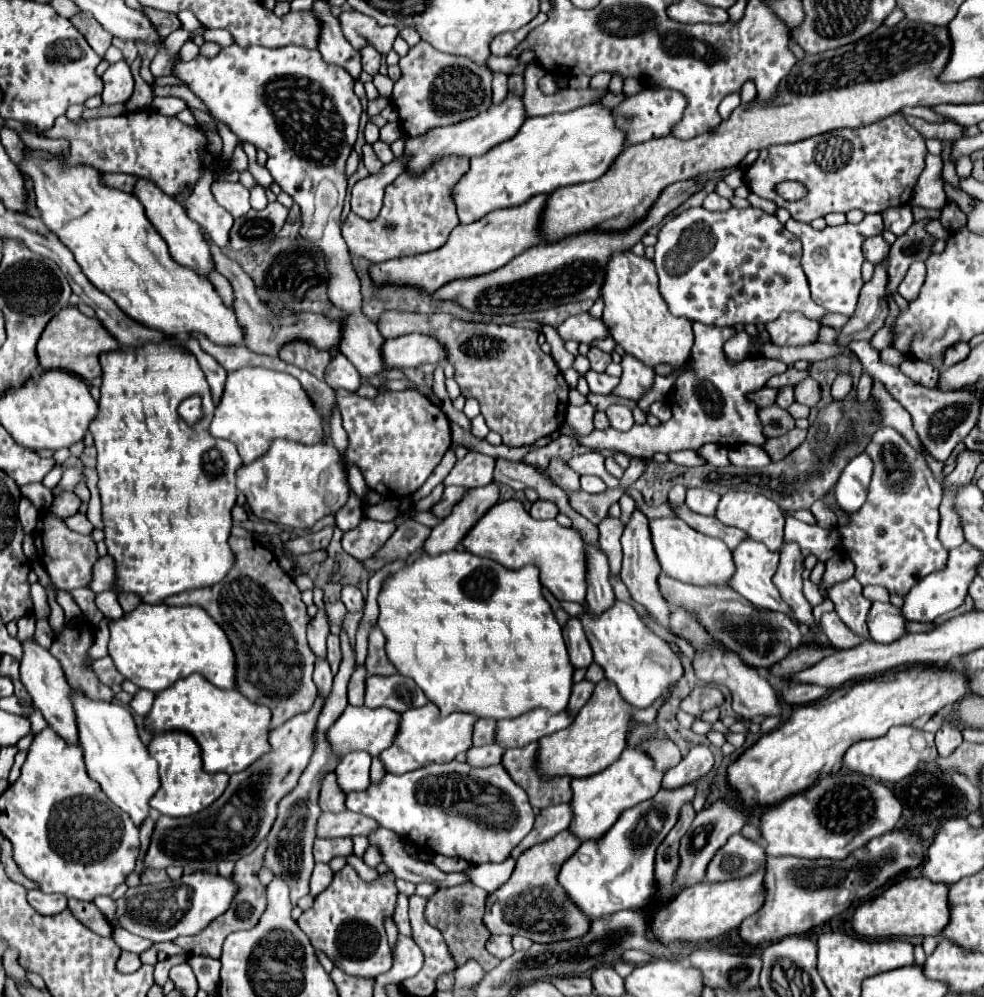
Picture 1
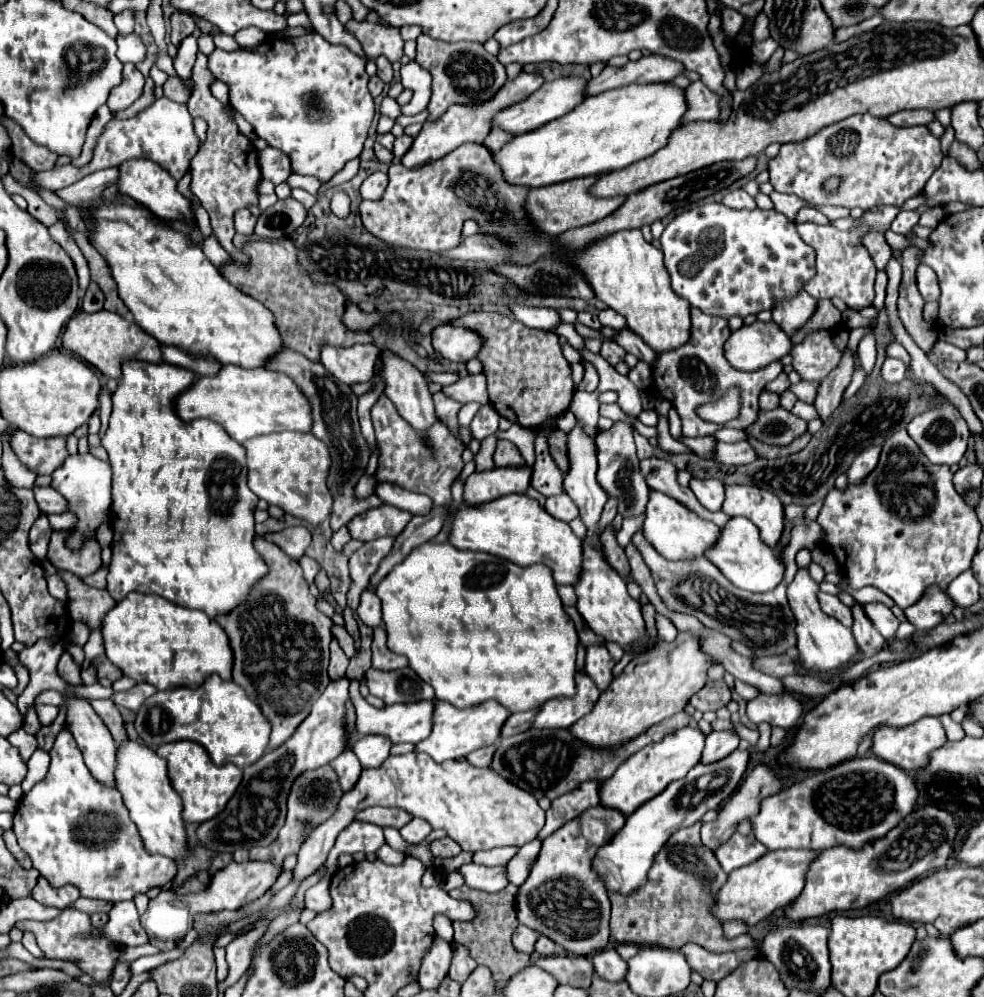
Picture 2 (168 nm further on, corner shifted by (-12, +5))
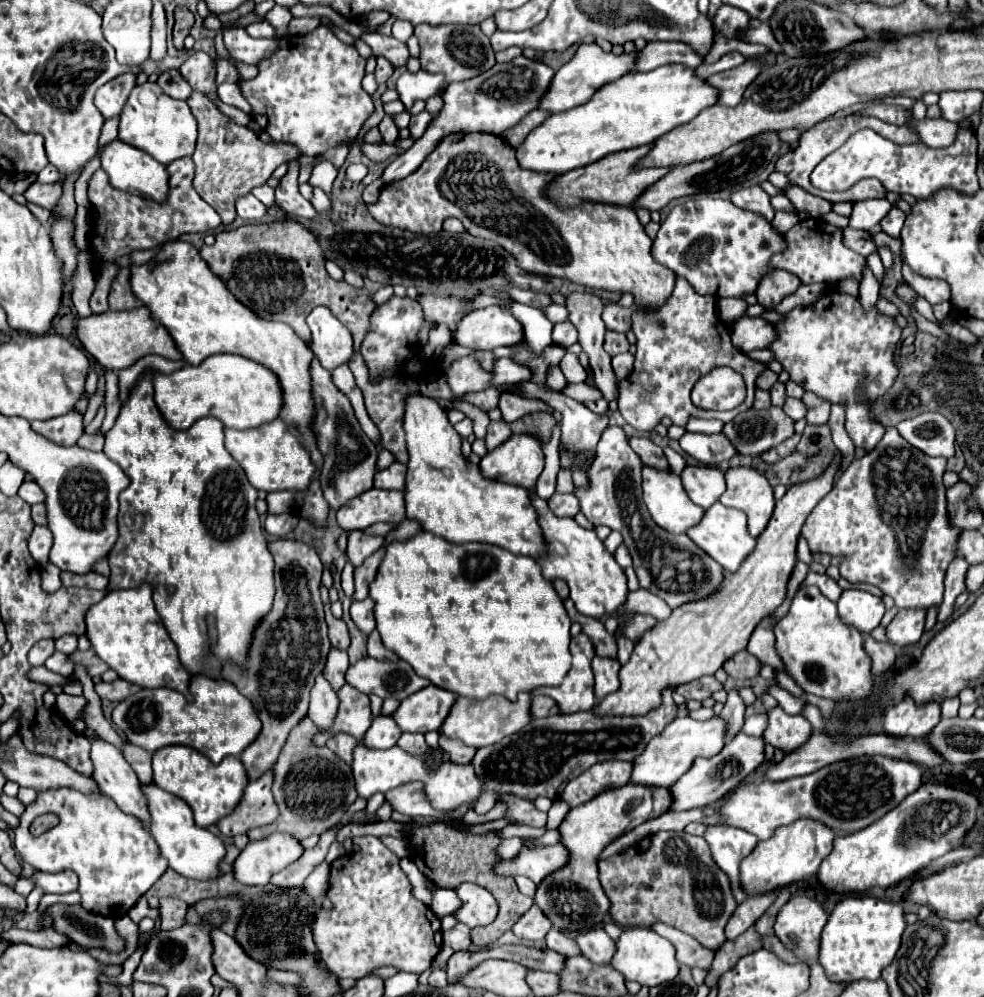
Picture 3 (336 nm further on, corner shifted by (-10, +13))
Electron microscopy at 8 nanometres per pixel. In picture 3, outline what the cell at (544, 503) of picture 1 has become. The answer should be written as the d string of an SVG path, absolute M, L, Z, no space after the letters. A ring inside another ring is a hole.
M555 492L549 498L549 508L557 514L557 516L575 516L579 512L579 502L573 494L559 494Z

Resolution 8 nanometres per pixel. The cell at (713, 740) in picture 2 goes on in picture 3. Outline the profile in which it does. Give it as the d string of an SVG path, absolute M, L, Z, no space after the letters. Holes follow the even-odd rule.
M737 688L729 690L727 692L727 702L723 704L723 710L721 710L721 718L729 722L729 734L727 734L727 740L731 740L743 726L743 718L745 718L745 702L743 698L739 696Z

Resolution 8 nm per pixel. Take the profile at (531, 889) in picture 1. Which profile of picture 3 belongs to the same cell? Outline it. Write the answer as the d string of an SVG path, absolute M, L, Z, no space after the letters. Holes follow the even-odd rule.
M625 784L617 790L601 792L593 802L585 802L585 806L571 808L571 812L561 822L561 838L567 846L571 860L565 868L557 870L549 878L545 878L537 886L535 904L541 906L545 916L559 930L589 930L605 922L609 912L609 900L599 884L597 874L597 856L603 852L607 844L611 844L621 834L631 832L635 826L657 818L669 810L669 788L657 786L631 786Z

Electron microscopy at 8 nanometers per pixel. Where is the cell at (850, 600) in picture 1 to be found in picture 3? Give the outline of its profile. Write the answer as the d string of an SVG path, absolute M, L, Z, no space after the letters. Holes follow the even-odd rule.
M867 636L865 638L865 652L871 656L871 660L873 660L873 672L877 676L885 676L895 666L897 652L887 642L875 642L871 636Z

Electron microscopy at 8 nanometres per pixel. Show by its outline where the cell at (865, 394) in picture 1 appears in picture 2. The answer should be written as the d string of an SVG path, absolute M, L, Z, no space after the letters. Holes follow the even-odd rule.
M887 358L883 362L883 368L881 368L881 376L885 382L901 382L905 376L907 376L907 366L901 362L901 360L895 360L895 358Z

